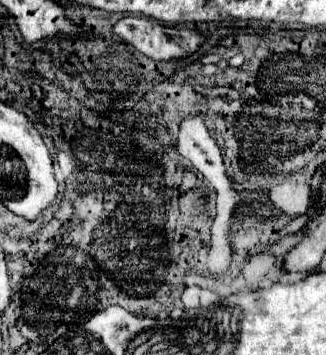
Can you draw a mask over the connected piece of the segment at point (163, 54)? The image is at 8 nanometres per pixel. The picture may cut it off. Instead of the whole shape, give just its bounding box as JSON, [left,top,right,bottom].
[112,17,206,61]

